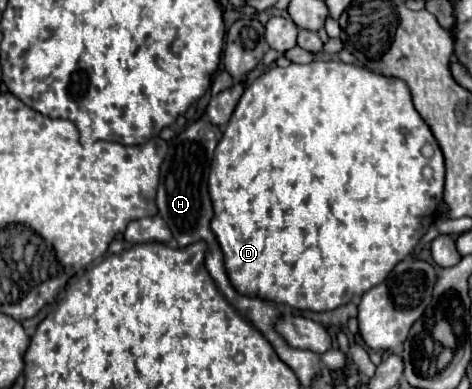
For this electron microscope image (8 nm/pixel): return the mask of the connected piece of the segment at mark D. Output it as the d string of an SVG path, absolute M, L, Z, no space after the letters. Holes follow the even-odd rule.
M314 60L310 64L290 64L288 68L272 66L260 78L256 78L250 86L246 86L232 118L224 130L222 140L216 146L216 154L210 168L210 198L214 206L212 230L220 242L224 252L224 264L232 286L246 296L260 296L266 300L274 300L276 304L288 304L298 310L334 310L354 296L362 296L372 286L380 284L392 268L402 262L418 240L426 234L428 226L434 222L434 214L438 204L442 202L444 188L444 156L442 150L432 136L428 124L416 112L412 104L410 90L404 80L394 76L382 76L376 72L368 72L368 68L344 64L340 60ZM428 144L428 156L424 156L422 148Z

